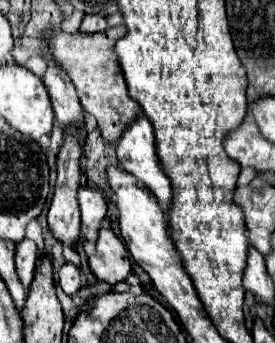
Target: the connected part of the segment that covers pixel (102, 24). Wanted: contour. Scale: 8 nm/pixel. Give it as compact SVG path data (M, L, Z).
M84 16L82 24L80 24L80 32L94 34L94 32L102 32L102 30L106 30L106 20L102 16Z

